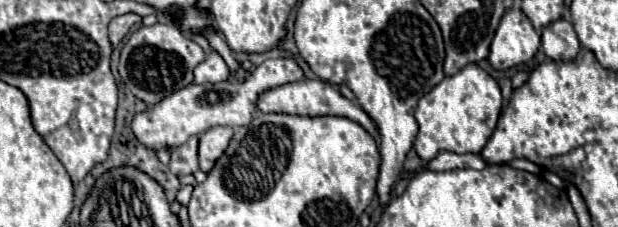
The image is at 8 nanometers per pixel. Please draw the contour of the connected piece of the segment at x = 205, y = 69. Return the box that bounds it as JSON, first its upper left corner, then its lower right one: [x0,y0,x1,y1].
[193,36,229,84]

